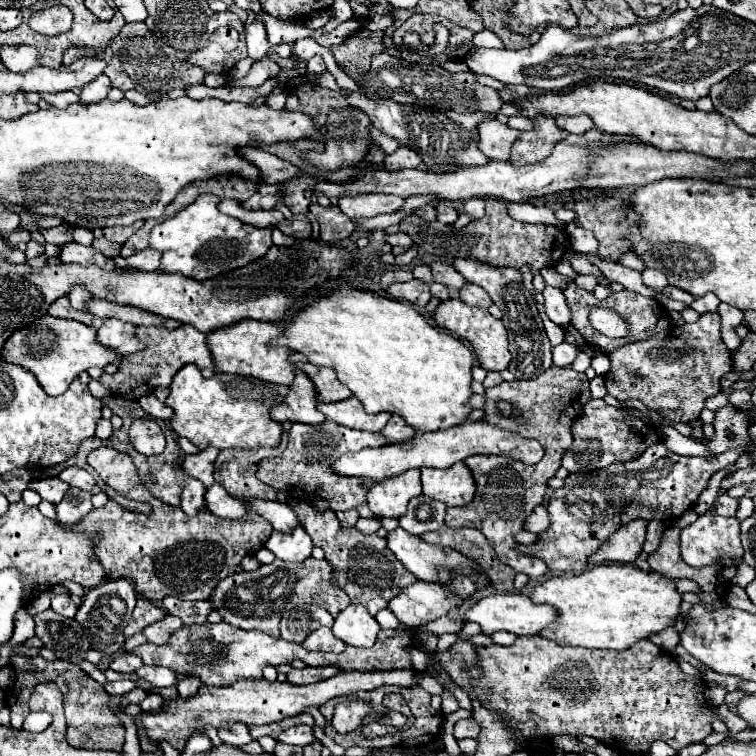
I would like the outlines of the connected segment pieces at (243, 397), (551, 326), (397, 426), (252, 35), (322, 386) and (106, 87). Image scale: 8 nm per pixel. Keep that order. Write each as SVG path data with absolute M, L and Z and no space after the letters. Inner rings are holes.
M189 364L183 366L171 382L171 394L165 404L173 410L171 428L199 446L223 448L277 448L281 440L281 424L271 420L269 408L275 402L281 402L289 392L287 386L275 386L253 377L235 374L215 374L213 378L203 378L199 368ZM255 390L261 390L263 396L257 400Z
M540 312L539 315L542 319L545 332L550 340L551 345L554 347L562 343L564 341L565 335L563 329L561 329L555 323L551 322L551 320L549 320L548 316L544 312Z
M391 416L387 426L381 430L381 434L389 438L389 442L403 442L415 436L415 428L409 426L401 416Z
M257 14L253 24L245 26L245 38L247 38L247 50L249 50L249 56L255 58L255 60L261 60L267 50L269 50L269 40L267 40L267 32L265 32L265 26L263 26L263 20L261 16Z
M297 362L297 368L301 368L313 382L319 402L339 402L351 398L351 390L337 380L335 370L317 368L309 362Z
M103 74L103 76L99 76L97 80L93 80L93 82L89 82L87 86L81 88L79 100L85 102L85 104L89 104L89 102L99 102L99 100L107 98L109 90L111 90L111 82L109 82L109 78Z

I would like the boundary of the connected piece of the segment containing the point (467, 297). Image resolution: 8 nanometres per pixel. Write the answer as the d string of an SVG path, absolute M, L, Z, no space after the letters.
M467 284L467 286L459 292L459 296L461 296L461 300L463 300L465 304L475 306L475 308L489 308L489 306L493 304L491 298L489 298L489 294L487 294L483 288L473 286L473 284Z

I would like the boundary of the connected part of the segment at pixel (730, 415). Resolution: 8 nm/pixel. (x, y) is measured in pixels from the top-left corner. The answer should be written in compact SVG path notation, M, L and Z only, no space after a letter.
M731 404L719 408L715 412L715 434L713 438L707 442L709 452L725 452L725 450L733 450L737 446L745 446L745 442L749 442L749 426L751 426L751 418L749 414L745 414L745 410L735 408Z

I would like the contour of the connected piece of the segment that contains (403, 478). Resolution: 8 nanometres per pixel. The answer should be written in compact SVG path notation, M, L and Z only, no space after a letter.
M407 470L401 476L377 482L367 494L367 506L377 518L399 518L405 514L409 500L419 494L419 470Z

